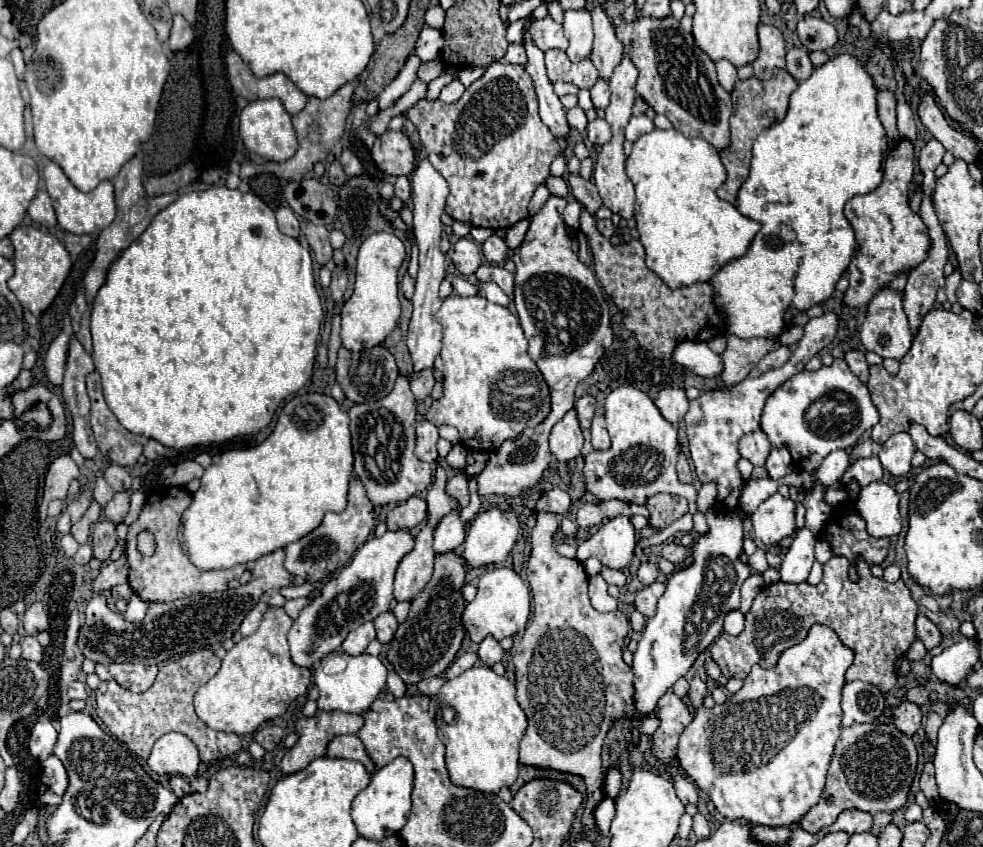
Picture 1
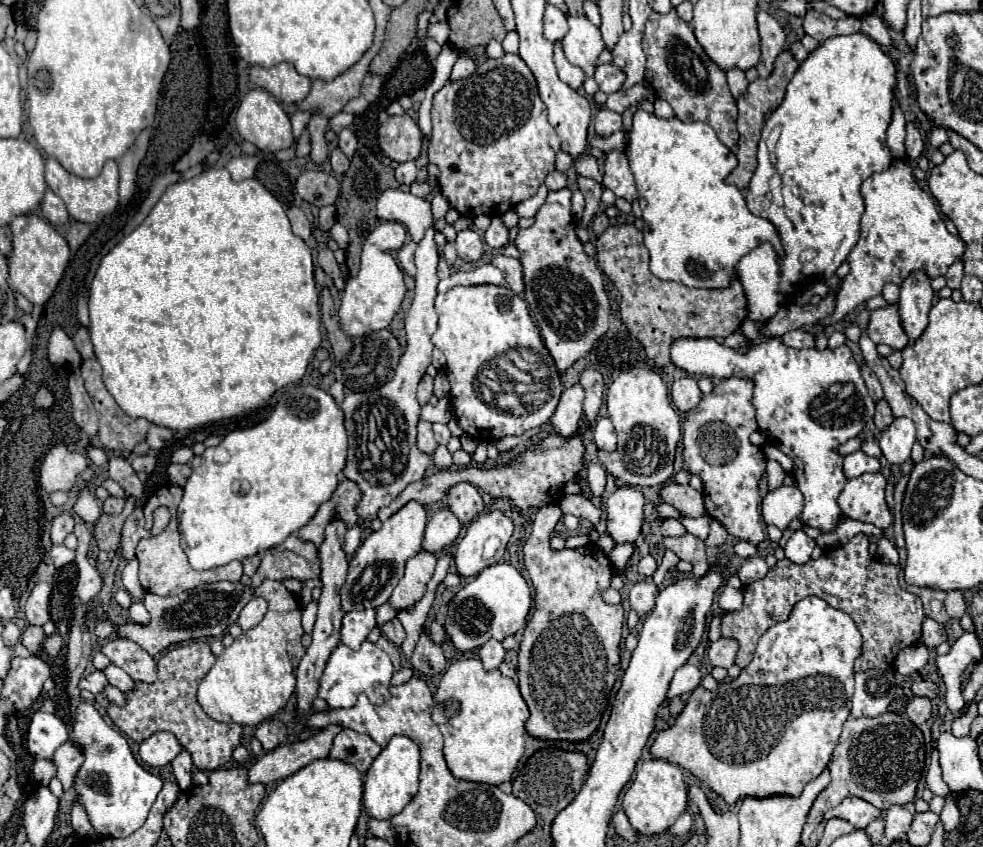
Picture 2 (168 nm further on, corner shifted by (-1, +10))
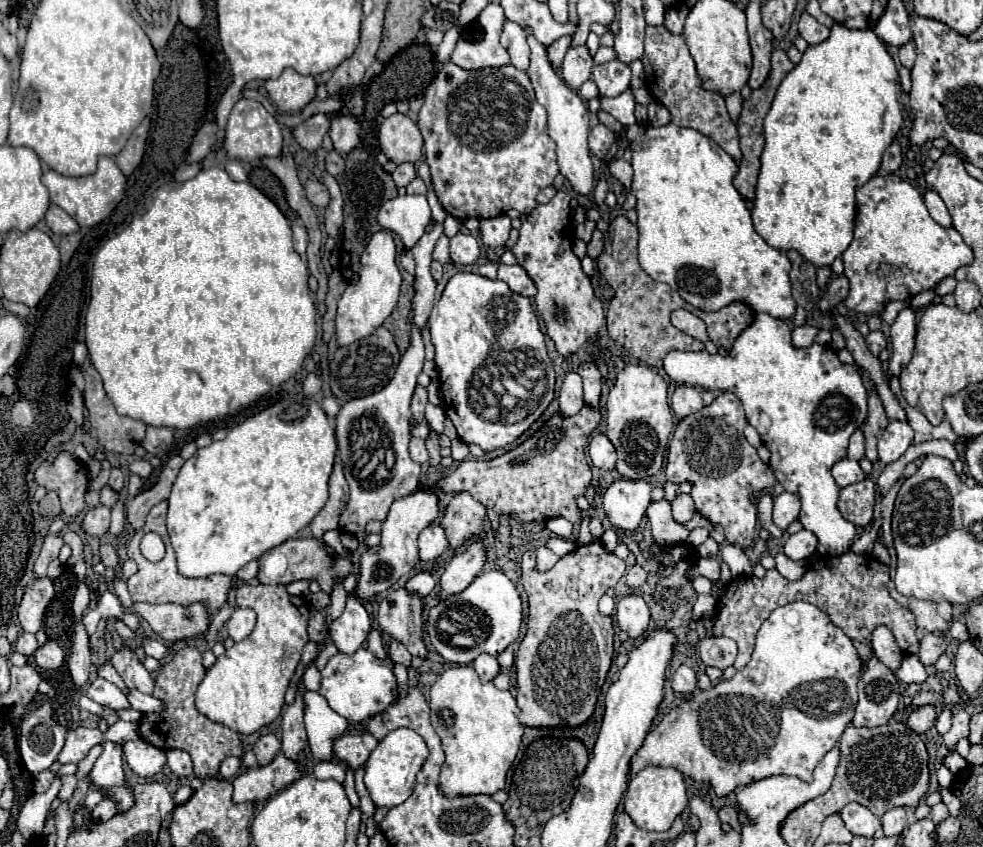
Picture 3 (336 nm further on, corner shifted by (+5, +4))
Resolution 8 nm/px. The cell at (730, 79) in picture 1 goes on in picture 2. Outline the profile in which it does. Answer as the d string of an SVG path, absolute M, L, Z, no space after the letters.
M730 69L730 71L726 73L726 77L728 77L728 87L730 87L734 99L738 99L738 97L746 91L746 87L748 87L748 81L746 81L746 77L744 77L744 71L740 71L740 69Z

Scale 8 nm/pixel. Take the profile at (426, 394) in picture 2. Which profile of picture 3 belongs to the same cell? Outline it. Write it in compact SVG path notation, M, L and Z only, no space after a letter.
M416 387L414 397L412 397L412 415L416 421L424 421L424 407L428 403L428 393L426 387Z

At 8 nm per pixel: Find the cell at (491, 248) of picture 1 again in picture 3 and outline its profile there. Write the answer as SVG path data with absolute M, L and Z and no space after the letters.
M498 215L494 219L482 219L480 221L480 237L482 243L496 249L506 245L510 233L510 217L508 215Z

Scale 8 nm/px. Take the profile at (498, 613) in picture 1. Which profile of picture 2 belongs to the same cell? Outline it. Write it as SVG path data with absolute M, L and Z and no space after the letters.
M496 563L486 567L474 581L462 585L452 599L452 609L448 601L444 629L458 651L472 651L482 647L490 637L504 641L504 637L516 635L516 631L526 627L526 617L531 607L531 590L520 571L508 563Z

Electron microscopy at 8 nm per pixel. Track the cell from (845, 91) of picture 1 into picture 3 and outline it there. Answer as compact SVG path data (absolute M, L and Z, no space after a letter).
M834 23L826 41L810 45L802 61L784 77L768 115L764 117L764 151L756 197L750 209L756 233L780 251L798 251L814 267L830 267L852 243L856 199L854 191L880 169L882 153L902 127L896 93L894 59L872 29L848 29Z

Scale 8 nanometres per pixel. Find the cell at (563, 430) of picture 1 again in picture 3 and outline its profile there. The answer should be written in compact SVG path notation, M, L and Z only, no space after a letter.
M568 373L564 379L564 385L560 389L558 395L558 403L560 403L560 415L562 417L574 417L582 407L582 379L578 377L578 373Z

